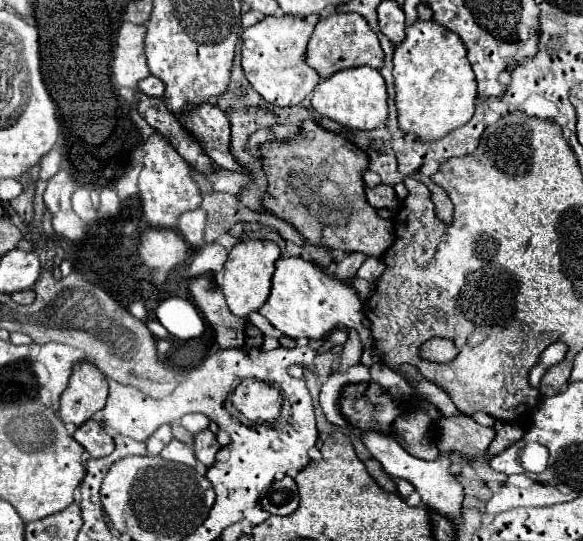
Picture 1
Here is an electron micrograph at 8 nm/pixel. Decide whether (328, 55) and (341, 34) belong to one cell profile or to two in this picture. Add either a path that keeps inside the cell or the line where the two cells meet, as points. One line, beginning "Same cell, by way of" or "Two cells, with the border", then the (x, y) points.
Same cell, by way of (330, 57)

